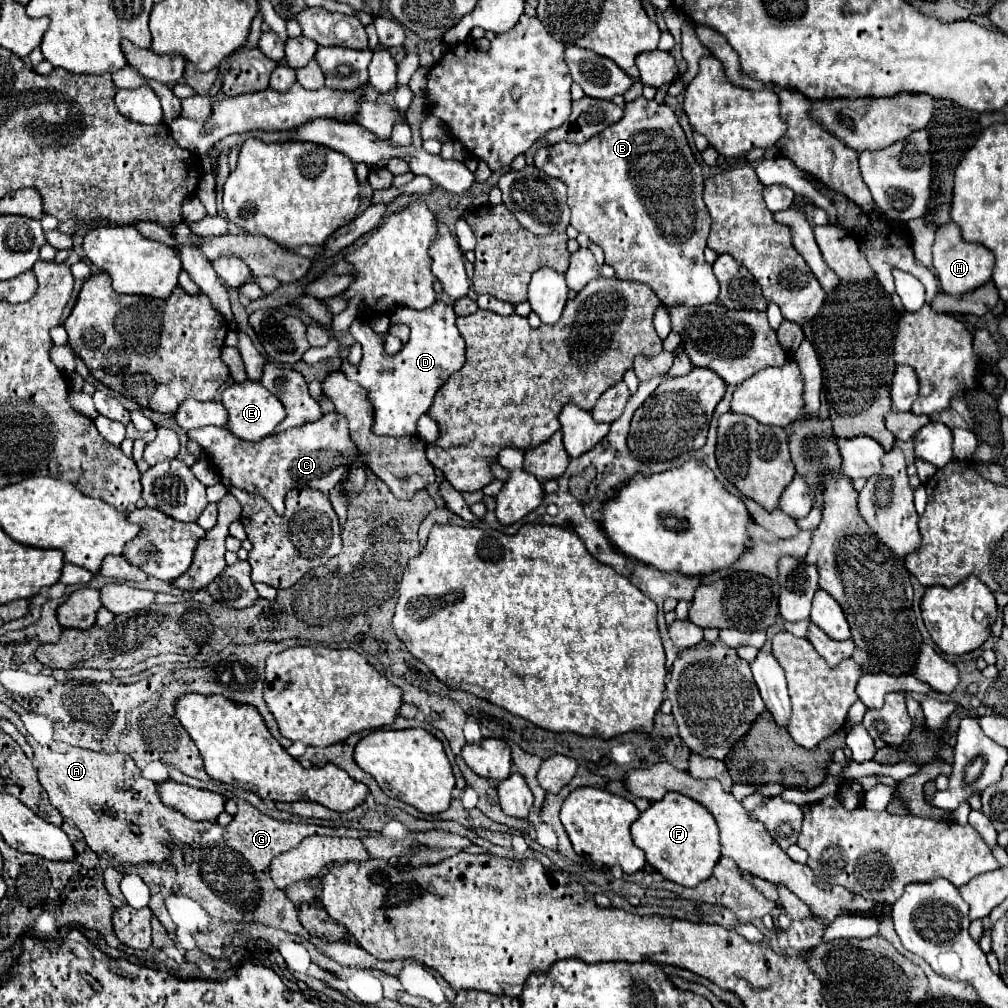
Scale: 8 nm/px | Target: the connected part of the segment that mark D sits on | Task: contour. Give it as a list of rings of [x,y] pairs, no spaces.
[[[435,302],[423,312],[415,312],[407,307],[398,307],[389,319],[390,325],[407,324],[411,326],[409,342],[397,352],[387,354],[385,342],[375,334],[365,320],[355,318],[351,324],[351,336],[363,346],[363,360],[359,366],[343,362],[343,374],[359,386],[367,388],[369,398],[375,408],[373,432],[387,436],[415,434],[415,424],[433,404],[437,390],[449,380],[449,376],[463,368],[465,364],[465,342],[455,326],[455,312],[451,304]]]

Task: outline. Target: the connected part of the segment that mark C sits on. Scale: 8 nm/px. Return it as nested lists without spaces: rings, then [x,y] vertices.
[[[327,412],[317,422],[291,428],[277,436],[267,436],[259,442],[239,440],[231,436],[227,428],[217,426],[197,428],[187,434],[205,448],[221,478],[227,478],[235,488],[263,496],[279,514],[283,514],[283,500],[291,488],[301,486],[329,492],[333,486],[345,480],[349,468],[359,456],[359,450],[349,438],[347,420],[339,412]]]

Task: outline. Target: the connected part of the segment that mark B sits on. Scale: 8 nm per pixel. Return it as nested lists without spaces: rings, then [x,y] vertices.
[[[641,96],[625,104],[625,114],[619,122],[595,134],[585,144],[559,142],[553,146],[541,146],[533,164],[547,176],[567,184],[571,226],[603,248],[605,264],[615,270],[619,280],[649,284],[667,308],[679,304],[705,306],[717,302],[719,284],[711,264],[703,258],[711,224],[703,202],[703,174],[671,106]]]

